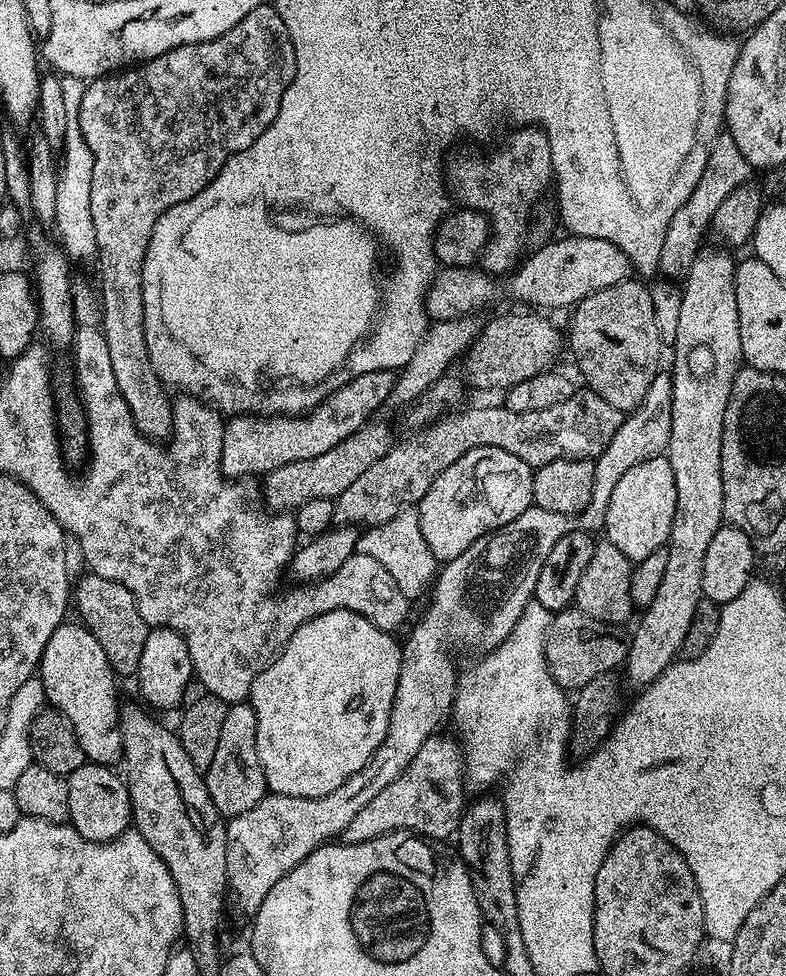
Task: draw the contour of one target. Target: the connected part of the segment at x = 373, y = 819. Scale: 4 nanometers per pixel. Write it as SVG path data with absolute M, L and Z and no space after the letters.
M437 734L422 742L422 750L374 799L354 817L342 833L343 843L361 844L391 832L414 832L429 842L455 837L460 831L466 799L466 773L461 745L451 735Z

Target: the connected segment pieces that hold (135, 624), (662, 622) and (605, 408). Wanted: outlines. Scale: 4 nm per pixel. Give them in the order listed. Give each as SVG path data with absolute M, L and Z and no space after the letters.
M85 574L74 584L74 608L80 611L79 623L98 638L98 642L110 662L112 671L117 677L135 677L138 661L142 659L142 646L146 642L149 625L138 614L138 602L126 586L114 582L110 578Z
M701 251L697 255L696 260L690 266L688 275L682 281L682 291L680 292L681 308L678 310L678 330L674 351L672 356L672 368L670 367L670 375L672 377L672 421L670 422L670 442L668 443L667 457L670 466L674 470L674 486L676 487L676 509L674 510L674 522L672 529L668 535L666 554L666 570L662 577L662 587L658 589L658 595L655 596L654 602L650 602L650 606L643 613L644 616L640 621L637 619L636 633L630 636L628 645L628 659L626 661L626 669L628 668L628 680L632 684L640 684L639 686L647 686L653 684L663 672L674 663L681 655L680 647L682 642L686 642L686 633L690 630L690 622L694 618L694 610L698 610L698 602L704 599L704 591L702 590L702 562L706 562L706 546L710 546L710 538L714 538L714 534L725 523L724 518L724 495L722 494L722 430L724 429L724 415L726 414L726 406L730 402L730 390L734 386L734 378L739 374L744 355L742 354L742 338L740 337L740 327L738 326L738 298L734 294L734 274L736 273L737 261L732 260L733 253L728 252L707 252Z
M587 390L576 391L570 398L566 398L566 402L558 402L558 406L550 406L546 410L530 410L530 414L518 414L503 406L468 408L465 412L460 411L445 414L427 426L417 427L413 431L416 432L413 436L406 437L401 444L400 441L393 443L392 449L382 458L378 458L378 462L374 462L370 470L362 470L362 475L336 497L335 523L359 526L365 530L390 522L400 511L419 505L426 490L430 490L434 478L438 478L438 474L442 474L446 466L454 466L454 462L458 462L462 454L470 454L470 450L482 446L494 446L498 450L506 450L522 458L522 462L529 464L533 470L555 460L595 458L602 454L602 450L606 450L606 446L610 446L610 438L614 438L622 419L622 413L614 406L610 406L606 398Z

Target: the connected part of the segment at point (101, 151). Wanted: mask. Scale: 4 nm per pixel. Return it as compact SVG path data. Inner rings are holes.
M264 3L242 22L238 22L226 34L222 34L213 40L207 40L201 44L183 44L166 54L162 54L153 60L145 60L129 67L127 70L121 70L115 74L107 76L97 76L95 80L87 81L85 90L81 96L78 96L80 109L78 110L78 125L81 126L82 136L90 148L93 155L93 173L90 181L90 211L93 219L93 238L95 240L94 263L100 267L100 324L106 338L106 350L110 354L110 370L114 370L114 382L126 398L126 406L130 406L130 414L134 418L134 426L147 440L164 442L172 434L172 405L173 401L168 400L169 393L166 391L166 385L160 381L154 366L150 362L150 354L146 350L146 336L143 326L143 260L146 258L147 246L150 245L150 236L154 231L154 224L166 210L178 206L188 199L194 198L203 188L211 182L213 178L223 168L223 164L234 154L246 150L252 143L258 139L265 130L272 125L278 110L282 106L282 94L288 85L291 84L296 73L296 59L294 58L294 46L290 42L290 34L286 30L286 22L278 14L278 10L271 3Z

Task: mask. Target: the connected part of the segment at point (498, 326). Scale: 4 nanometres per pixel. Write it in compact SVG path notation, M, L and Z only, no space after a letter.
M522 310L526 312L508 312L505 316L498 316L490 321L486 320L485 324L481 327L479 335L476 336L475 342L472 343L467 354L464 358L464 363L466 362L466 374L464 373L465 381L472 387L472 385L480 390L498 390L498 392L507 391L509 388L513 388L518 382L526 382L526 378L534 378L534 374L542 374L543 372L549 371L553 367L552 364L560 356L560 344L562 348L562 332L555 328L550 321L547 320L547 315L537 314L532 310Z

